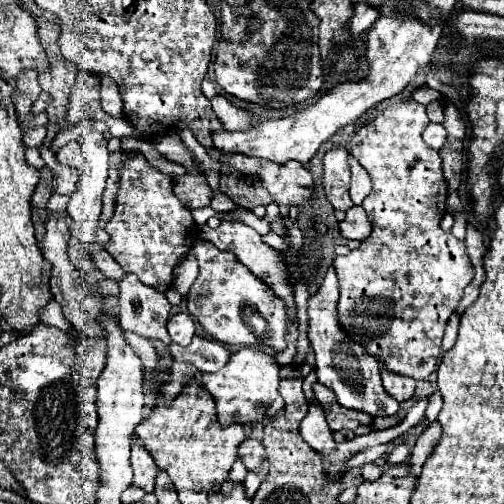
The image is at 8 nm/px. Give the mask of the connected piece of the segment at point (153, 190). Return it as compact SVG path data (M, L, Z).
M134 154L124 162L116 210L106 224L106 232L110 234L108 254L122 270L134 272L146 286L166 292L172 286L176 262L192 248L196 226L194 220L188 220L188 208L174 196L170 176L156 170L142 154Z

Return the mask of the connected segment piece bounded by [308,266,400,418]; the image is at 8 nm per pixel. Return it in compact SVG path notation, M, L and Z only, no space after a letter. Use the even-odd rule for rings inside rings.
M332 266L328 268L328 274L324 278L324 284L320 290L310 296L308 302L308 316L310 316L310 326L308 326L308 338L316 354L316 376L318 382L334 390L336 402L344 408L360 410L370 414L372 418L380 416L394 416L400 410L400 404L390 398L382 386L380 378L380 368L378 360L370 358L362 346L352 342L352 338L338 326L338 316L336 316L336 306L338 306L338 278L334 278Z

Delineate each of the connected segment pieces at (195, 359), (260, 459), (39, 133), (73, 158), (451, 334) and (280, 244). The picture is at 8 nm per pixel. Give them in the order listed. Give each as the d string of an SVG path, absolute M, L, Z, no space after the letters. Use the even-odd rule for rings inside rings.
M194 336L192 344L182 348L178 344L170 346L170 354L176 362L186 362L198 366L200 372L218 372L230 360L232 352L216 340Z
M244 440L238 448L238 458L244 462L248 472L256 472L262 478L262 482L266 480L268 460L266 460L266 450L258 440Z
M36 126L24 132L24 144L30 148L40 148L46 138L46 126Z
M68 142L64 148L60 148L60 152L56 154L56 158L58 158L60 164L72 166L72 168L82 168L85 162L78 142Z
M452 314L448 326L446 326L446 334L444 334L444 340L442 340L442 352L448 352L454 342L456 342L456 336L458 336L458 324L460 324L460 316Z
M270 231L268 234L262 236L262 240L276 250L287 250L290 244L281 236Z

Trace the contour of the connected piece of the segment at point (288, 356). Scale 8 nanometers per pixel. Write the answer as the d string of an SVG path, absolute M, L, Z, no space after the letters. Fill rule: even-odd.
M294 322L290 326L290 334L288 334L288 348L284 352L275 355L275 359L280 362L280 366L288 366L296 354L296 338L298 338L298 322Z

